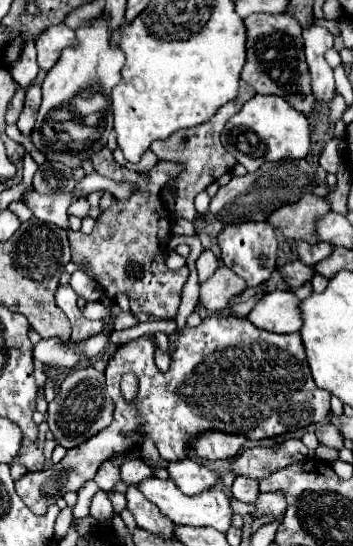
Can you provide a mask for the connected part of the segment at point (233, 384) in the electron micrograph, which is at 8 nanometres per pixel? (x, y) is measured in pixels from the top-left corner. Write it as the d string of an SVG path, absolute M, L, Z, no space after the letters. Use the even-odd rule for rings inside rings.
M206 316L200 322L200 326L196 328L186 326L184 332L176 338L176 352L172 354L172 364L166 374L158 372L154 364L154 352L156 352L154 334L144 334L120 346L106 368L106 388L114 402L112 424L106 430L98 432L94 438L90 438L90 442L84 442L74 450L68 450L62 462L42 472L28 472L16 482L18 496L34 514L42 516L48 510L48 506L58 498L62 498L66 492L80 490L84 482L94 478L98 466L104 460L140 448L144 434L148 434L154 440L164 460L180 460L186 458L186 442L194 440L194 436L198 436L204 430L224 430L230 434L244 434L248 440L256 442L272 436L280 436L284 432L292 432L296 428L318 424L326 418L330 410L332 394L328 390L320 390L314 384L298 332L282 336L282 334L260 330L254 324L250 324L246 318ZM126 372L136 374L138 378L138 396L134 404L126 402L120 392L120 380Z

